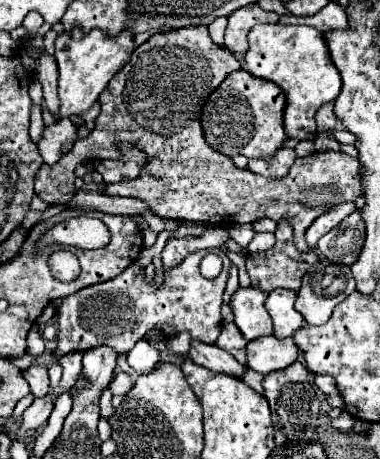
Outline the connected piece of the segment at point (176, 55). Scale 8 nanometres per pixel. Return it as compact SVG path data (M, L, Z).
M205 25L153 35L131 53L131 59L99 97L101 113L95 119L95 129L85 139L79 139L59 163L43 165L37 171L35 193L47 205L69 201L75 193L71 181L79 163L119 159L119 143L131 143L147 155L147 163L137 179L107 185L107 195L143 199L155 215L175 221L233 227L235 223L253 223L263 217L277 223L285 219L293 227L299 251L309 251L303 239L305 229L327 209L363 195L359 161L343 151L315 151L299 157L283 179L273 179L249 169L237 169L233 159L207 147L199 123L203 103L237 69L241 69L241 63L231 51L211 41Z

